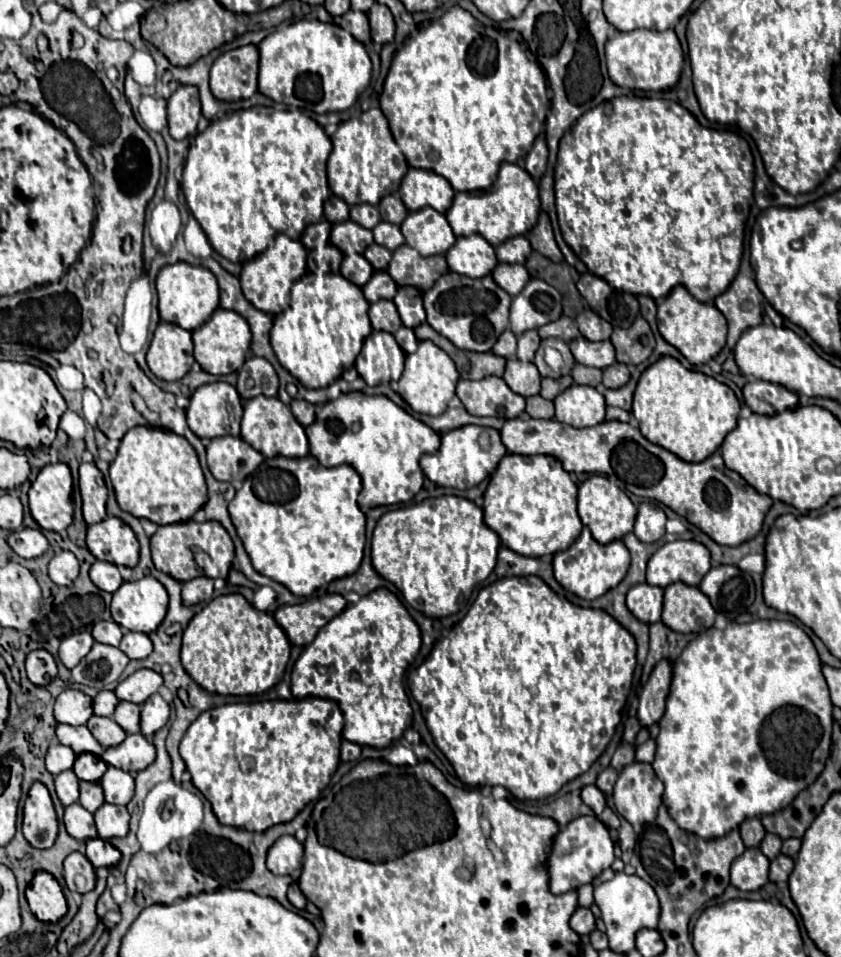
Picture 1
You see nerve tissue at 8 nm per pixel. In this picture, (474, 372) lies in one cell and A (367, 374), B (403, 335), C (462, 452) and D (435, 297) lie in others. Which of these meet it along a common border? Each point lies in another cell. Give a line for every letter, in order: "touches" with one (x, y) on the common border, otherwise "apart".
A: apart
B: touches (415, 335)
C: apart
D: touches (453, 342)

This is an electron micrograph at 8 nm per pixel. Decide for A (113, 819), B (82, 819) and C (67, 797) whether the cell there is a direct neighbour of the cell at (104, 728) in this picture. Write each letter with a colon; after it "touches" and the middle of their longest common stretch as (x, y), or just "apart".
A: apart
B: apart
C: apart

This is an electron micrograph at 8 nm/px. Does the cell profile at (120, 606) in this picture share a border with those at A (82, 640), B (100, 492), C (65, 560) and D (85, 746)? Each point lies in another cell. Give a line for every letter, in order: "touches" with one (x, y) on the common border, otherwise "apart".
A: apart
B: apart
C: apart
D: apart

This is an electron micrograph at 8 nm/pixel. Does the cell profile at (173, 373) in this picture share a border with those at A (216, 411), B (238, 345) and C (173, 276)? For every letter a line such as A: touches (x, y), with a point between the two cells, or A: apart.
A: apart
B: touches (193, 346)
C: touches (176, 324)

